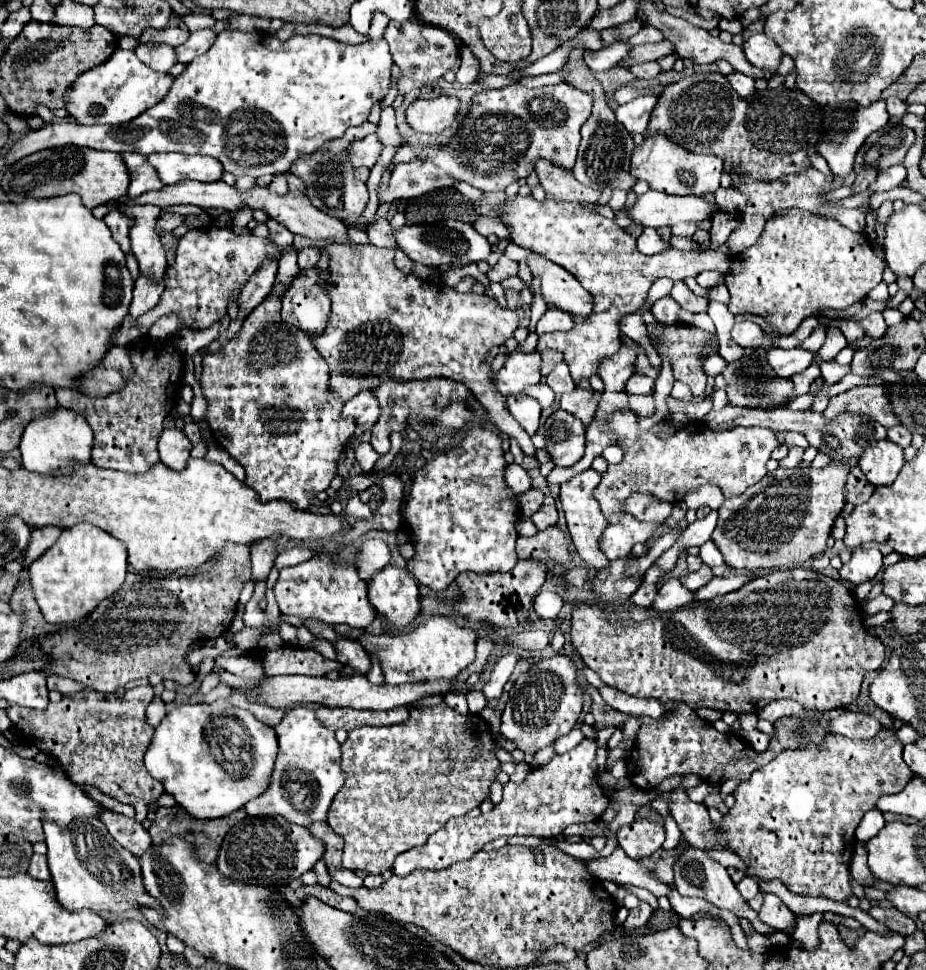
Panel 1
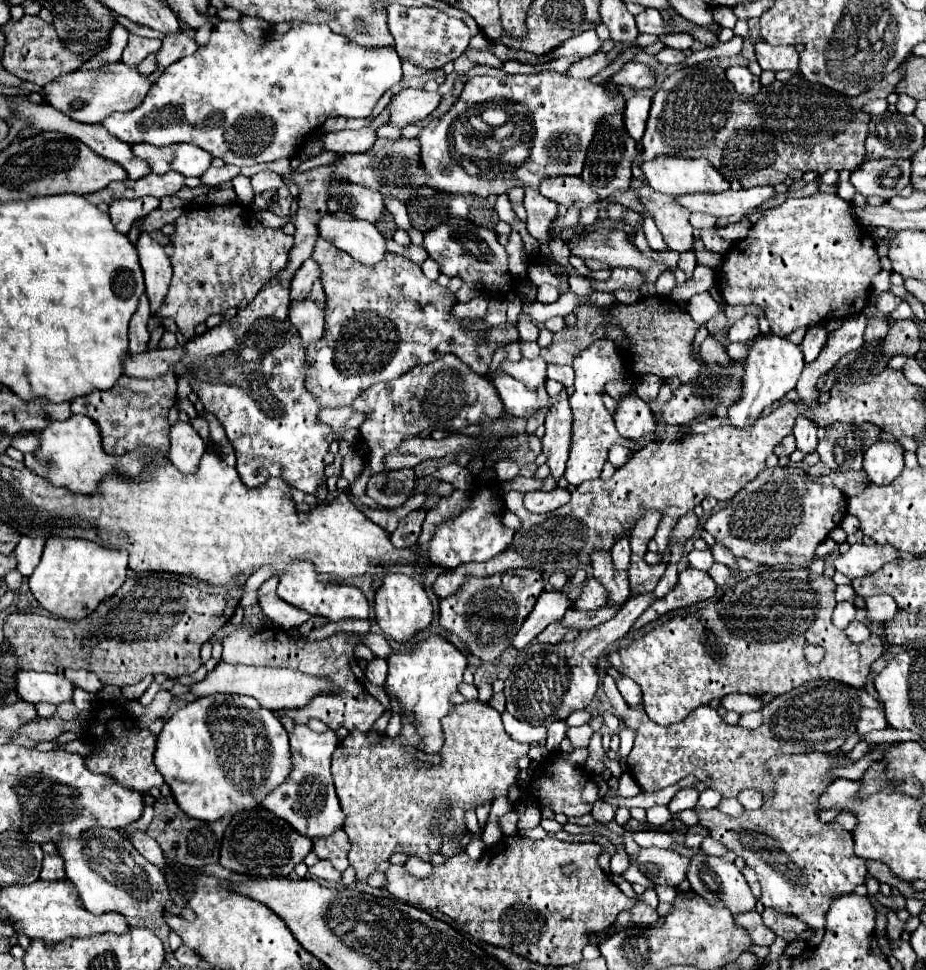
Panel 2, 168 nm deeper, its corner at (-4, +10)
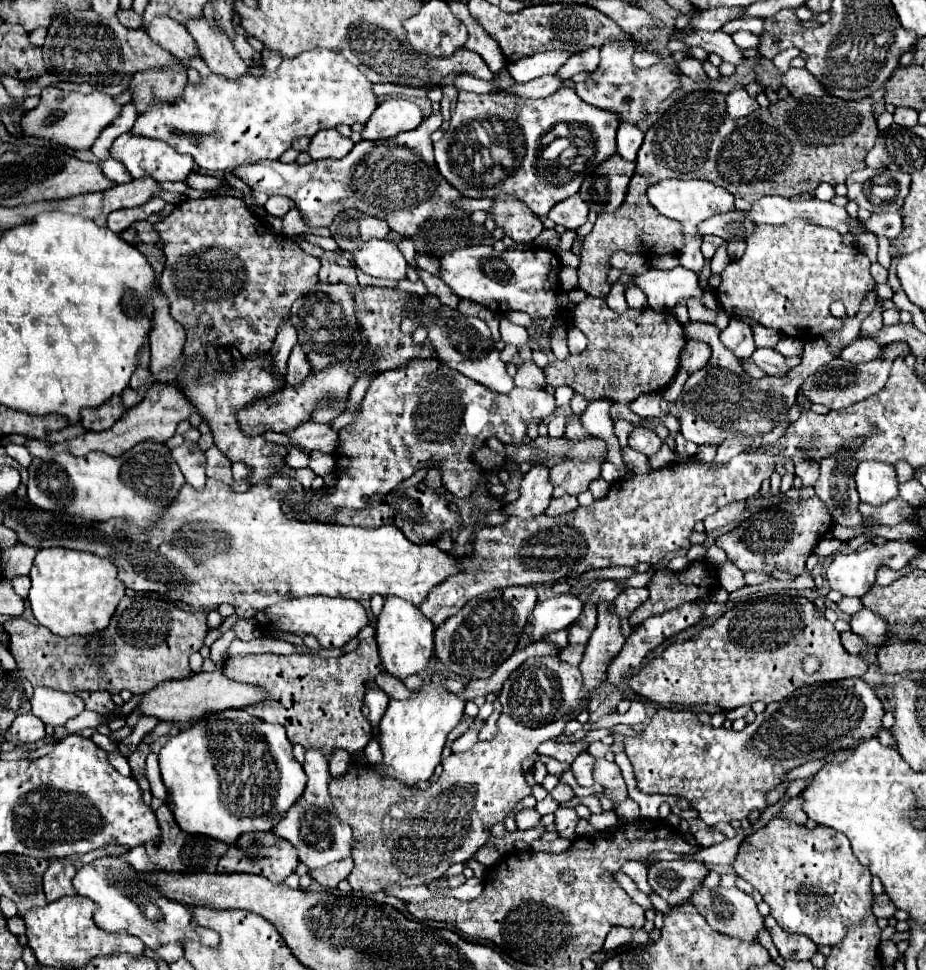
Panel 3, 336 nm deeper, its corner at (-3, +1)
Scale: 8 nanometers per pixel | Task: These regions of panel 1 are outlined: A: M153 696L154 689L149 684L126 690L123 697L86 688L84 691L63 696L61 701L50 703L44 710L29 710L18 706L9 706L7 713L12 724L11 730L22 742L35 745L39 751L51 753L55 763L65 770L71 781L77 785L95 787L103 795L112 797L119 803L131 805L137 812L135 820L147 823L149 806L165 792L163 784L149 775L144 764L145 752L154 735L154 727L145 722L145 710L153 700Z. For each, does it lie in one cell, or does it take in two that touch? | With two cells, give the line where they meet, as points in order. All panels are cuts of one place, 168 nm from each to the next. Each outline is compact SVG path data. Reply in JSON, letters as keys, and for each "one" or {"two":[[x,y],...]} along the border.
{"A":"one"}

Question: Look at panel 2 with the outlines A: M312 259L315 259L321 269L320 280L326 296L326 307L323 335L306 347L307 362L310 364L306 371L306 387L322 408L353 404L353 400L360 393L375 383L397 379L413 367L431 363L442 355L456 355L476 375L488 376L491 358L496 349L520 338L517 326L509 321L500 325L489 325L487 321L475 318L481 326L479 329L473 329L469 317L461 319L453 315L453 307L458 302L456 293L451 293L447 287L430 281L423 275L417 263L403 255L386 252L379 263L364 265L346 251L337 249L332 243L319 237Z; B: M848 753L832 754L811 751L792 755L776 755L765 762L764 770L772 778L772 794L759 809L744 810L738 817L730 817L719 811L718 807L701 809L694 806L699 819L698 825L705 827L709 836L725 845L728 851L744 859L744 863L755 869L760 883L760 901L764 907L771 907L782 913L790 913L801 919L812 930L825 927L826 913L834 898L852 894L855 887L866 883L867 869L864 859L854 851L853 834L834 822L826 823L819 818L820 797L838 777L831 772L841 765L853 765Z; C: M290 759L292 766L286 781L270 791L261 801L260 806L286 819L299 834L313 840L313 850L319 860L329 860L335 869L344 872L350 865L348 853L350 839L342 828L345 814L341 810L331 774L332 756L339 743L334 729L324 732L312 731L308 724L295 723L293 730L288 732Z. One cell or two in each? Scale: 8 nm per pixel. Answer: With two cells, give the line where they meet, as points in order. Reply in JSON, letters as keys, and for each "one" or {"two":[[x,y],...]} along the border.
{"A":"one","B":"one","C":{"two":[[341,828],[337,828],[326,836],[314,837],[312,839]]}}

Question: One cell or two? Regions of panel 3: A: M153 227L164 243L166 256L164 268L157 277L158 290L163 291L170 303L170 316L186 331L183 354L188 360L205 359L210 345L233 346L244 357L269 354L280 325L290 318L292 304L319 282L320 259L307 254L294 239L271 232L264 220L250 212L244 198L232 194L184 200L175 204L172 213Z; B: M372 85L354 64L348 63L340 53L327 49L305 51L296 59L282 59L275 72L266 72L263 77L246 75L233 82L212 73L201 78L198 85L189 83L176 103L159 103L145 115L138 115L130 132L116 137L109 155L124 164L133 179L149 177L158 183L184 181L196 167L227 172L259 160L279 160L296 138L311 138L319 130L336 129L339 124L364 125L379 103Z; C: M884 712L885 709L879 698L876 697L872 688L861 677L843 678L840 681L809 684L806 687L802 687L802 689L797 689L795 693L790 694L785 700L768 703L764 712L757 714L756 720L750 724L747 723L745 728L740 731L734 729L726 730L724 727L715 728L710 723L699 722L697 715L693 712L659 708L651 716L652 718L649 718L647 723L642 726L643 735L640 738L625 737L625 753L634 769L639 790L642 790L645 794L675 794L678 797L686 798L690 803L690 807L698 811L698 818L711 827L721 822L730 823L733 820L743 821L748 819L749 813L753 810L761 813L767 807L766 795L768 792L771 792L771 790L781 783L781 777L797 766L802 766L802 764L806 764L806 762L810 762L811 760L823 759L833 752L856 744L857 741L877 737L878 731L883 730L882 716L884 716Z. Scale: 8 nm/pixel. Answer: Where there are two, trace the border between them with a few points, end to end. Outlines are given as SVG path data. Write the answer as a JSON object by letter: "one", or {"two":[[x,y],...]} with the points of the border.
{"A":"one","B":{"two":[[130,133],[161,139],[173,145],[182,153],[189,155],[196,166]]},"C":"one"}

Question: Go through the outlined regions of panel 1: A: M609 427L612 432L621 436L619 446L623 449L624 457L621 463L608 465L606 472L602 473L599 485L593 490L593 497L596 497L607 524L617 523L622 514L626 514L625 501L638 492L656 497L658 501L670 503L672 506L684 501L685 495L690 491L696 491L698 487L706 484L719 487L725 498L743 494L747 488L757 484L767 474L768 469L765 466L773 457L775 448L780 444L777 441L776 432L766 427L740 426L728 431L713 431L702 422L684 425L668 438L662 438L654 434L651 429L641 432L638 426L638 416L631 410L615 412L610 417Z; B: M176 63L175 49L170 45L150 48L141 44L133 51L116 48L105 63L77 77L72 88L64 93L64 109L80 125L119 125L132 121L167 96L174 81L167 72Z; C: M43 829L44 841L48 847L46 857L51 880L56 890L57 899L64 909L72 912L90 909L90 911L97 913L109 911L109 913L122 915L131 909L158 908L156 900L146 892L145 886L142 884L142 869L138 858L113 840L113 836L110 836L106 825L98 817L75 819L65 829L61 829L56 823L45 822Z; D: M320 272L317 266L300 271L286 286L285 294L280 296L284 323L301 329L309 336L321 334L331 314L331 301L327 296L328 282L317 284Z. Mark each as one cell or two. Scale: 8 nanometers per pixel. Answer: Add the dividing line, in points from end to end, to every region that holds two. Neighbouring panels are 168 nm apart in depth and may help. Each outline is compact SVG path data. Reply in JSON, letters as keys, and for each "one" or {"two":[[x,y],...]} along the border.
{"A":"one","B":{"two":[[134,50],[136,56],[152,70],[166,73]]},"C":"one","D":"one"}

